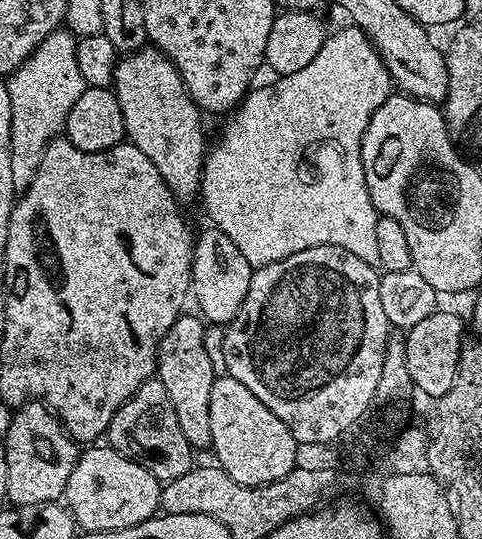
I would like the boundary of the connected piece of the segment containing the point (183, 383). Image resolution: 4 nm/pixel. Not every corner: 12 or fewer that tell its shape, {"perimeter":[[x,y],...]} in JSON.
{"perimeter":[[182,315],[156,372],[193,450],[212,448],[205,322]]}

